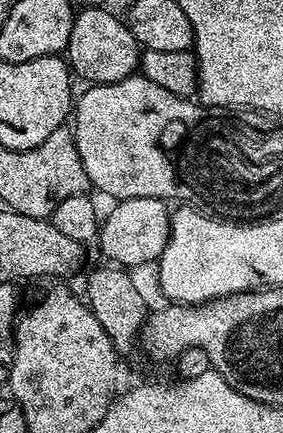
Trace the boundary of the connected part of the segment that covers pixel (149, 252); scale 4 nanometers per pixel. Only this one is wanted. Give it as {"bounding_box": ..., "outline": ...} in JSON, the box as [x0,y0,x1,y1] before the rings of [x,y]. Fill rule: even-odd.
{"bounding_box":[99,197,171,269],"outline":[[[139,197],[123,199],[109,216],[101,219],[99,244],[110,264],[122,269],[145,267],[148,263],[156,264],[160,260],[163,249],[169,244],[171,211],[166,200],[155,197]]]}

